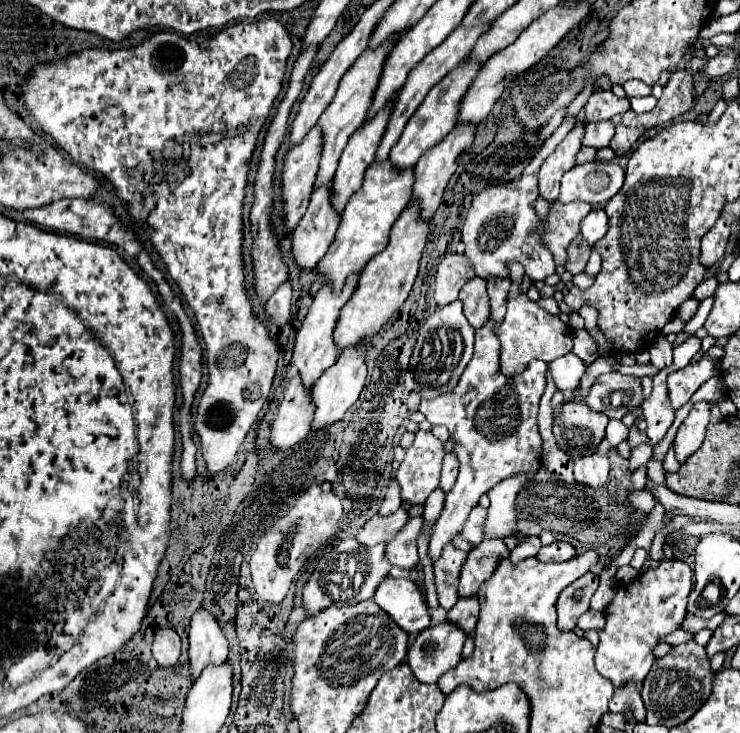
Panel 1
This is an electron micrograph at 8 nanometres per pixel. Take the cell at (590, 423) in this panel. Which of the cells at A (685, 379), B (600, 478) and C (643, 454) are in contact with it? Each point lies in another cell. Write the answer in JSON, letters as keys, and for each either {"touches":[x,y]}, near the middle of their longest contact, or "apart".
{"A":"apart","B":{"touches":[585,455]},"C":"apart"}

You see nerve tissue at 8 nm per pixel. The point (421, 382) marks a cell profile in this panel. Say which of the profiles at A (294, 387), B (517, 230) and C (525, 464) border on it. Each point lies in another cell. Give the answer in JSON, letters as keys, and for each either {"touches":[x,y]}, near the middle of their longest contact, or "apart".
{"A":"apart","B":"apart","C":{"touches":[461,373]}}

